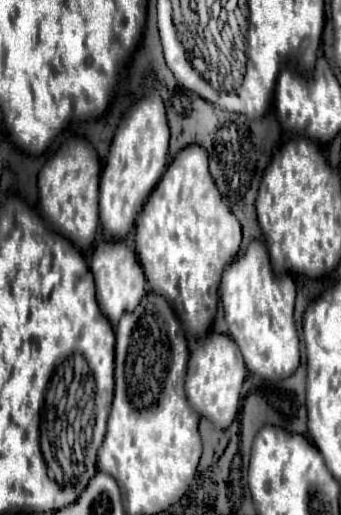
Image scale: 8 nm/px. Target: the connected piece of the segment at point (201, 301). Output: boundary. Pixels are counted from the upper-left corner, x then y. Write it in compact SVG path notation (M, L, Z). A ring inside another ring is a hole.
M198 144L186 146L172 160L166 174L160 178L160 182L148 196L144 210L136 220L136 252L140 264L144 266L144 274L148 278L148 290L156 290L158 294L164 294L168 302L172 302L188 336L202 336L210 328L218 308L218 286L222 270L238 252L240 240L242 240L240 222L224 204L210 176L206 148Z

